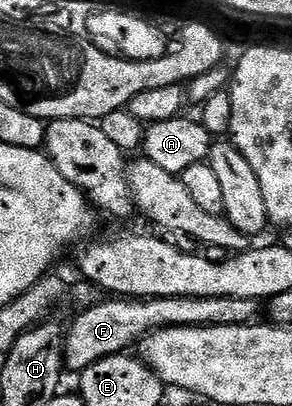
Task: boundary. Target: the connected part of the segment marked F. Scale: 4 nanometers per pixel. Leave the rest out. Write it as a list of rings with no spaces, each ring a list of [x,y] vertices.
[[[109,298],[95,306],[78,311],[73,329],[63,340],[63,364],[73,374],[80,374],[95,362],[108,356],[122,355],[132,346],[140,345],[150,332],[161,328],[214,328],[235,326],[256,321],[258,301],[247,298]]]

